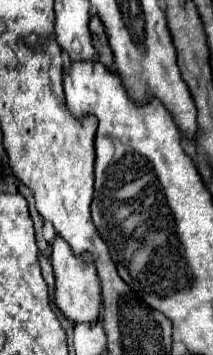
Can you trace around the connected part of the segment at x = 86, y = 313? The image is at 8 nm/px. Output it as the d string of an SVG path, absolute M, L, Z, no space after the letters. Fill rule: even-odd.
M57 237L53 243L53 253L51 253L51 263L55 271L55 305L59 311L71 321L71 323L95 323L101 317L101 287L99 287L99 277L97 269L91 261L91 257L75 257L71 253L71 247Z

